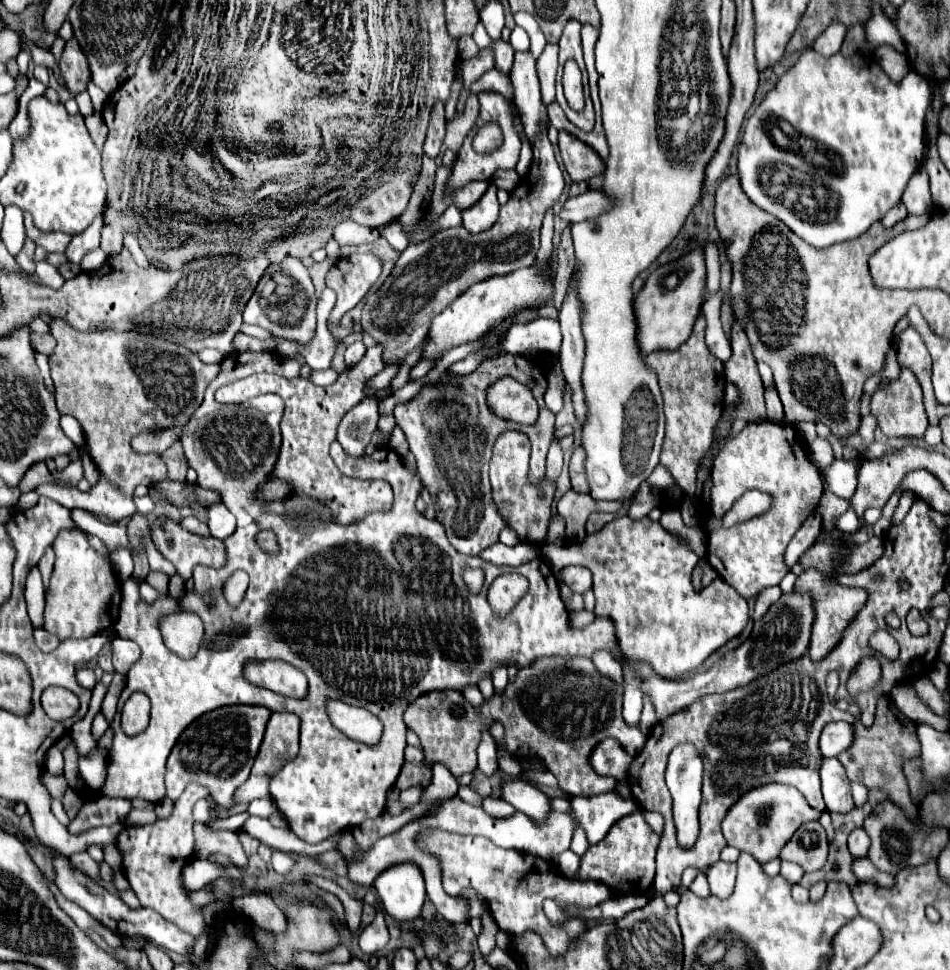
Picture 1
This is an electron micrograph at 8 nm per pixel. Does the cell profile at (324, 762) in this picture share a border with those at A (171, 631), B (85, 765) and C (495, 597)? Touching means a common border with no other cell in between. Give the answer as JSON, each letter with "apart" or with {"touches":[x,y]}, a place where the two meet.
{"A":{"touches":[164,641]},"B":{"touches":[105,778]},"C":{"touches":[516,603]}}

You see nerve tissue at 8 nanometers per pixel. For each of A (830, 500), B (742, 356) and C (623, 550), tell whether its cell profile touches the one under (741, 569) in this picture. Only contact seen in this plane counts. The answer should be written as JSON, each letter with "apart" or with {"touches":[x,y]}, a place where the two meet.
{"A":{"touches":[819,500]},"B":{"touches":[758,421]},"C":{"touches":[736,590]}}

